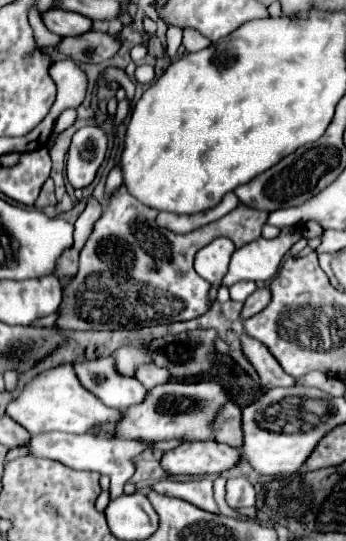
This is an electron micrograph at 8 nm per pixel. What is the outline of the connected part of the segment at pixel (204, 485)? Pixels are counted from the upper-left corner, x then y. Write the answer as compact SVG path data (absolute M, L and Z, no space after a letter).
M206 475L198 479L180 482L177 480L163 479L157 484L153 484L153 490L165 496L181 498L201 510L219 514L219 506L215 504L213 492L214 475Z

